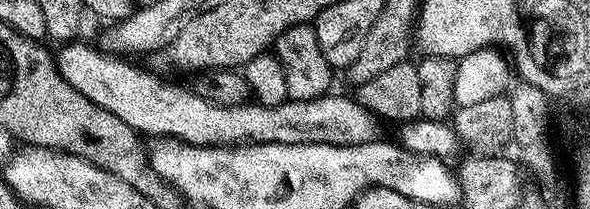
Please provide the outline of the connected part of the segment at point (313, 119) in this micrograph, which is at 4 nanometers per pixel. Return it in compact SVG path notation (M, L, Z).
M64 43L55 54L56 66L90 103L106 107L110 115L118 115L140 135L150 133L151 138L174 137L189 145L220 145L235 143L274 142L287 145L361 145L377 140L377 118L362 108L351 96L325 95L309 101L291 99L277 105L249 103L238 107L218 107L206 103L191 88L158 81L152 74L131 65L131 60L107 55L97 48L81 43Z

